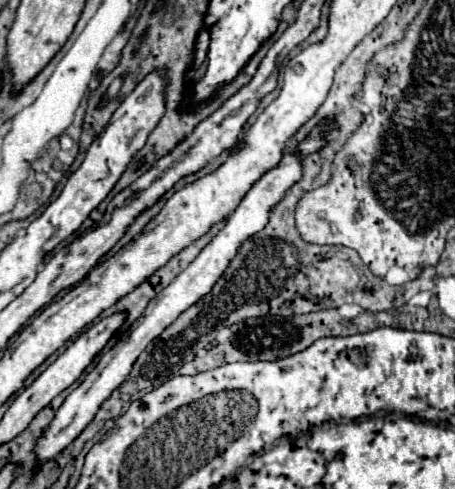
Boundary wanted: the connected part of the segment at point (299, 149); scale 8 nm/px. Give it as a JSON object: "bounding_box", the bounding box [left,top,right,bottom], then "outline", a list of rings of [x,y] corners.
{"bounding_box":[36,115,336,461],"outline":[[[328,115],[322,121],[318,121],[304,139],[296,141],[296,145],[292,149],[284,151],[284,159],[280,159],[280,163],[276,167],[272,167],[272,171],[268,171],[268,175],[264,175],[264,179],[260,179],[260,183],[256,183],[256,187],[252,187],[252,191],[248,191],[248,195],[244,195],[244,203],[240,203],[240,207],[236,207],[236,211],[230,215],[226,225],[218,231],[218,235],[200,251],[200,255],[162,293],[158,293],[148,303],[144,315],[132,323],[130,331],[124,333],[120,337],[120,341],[108,353],[104,353],[100,363],[86,375],[86,379],[68,395],[64,405],[58,409],[48,431],[44,433],[44,437],[36,445],[38,461],[48,461],[56,453],[60,453],[66,445],[70,445],[82,433],[82,429],[94,419],[102,401],[106,401],[110,397],[110,393],[128,377],[134,361],[148,347],[148,343],[152,343],[152,339],[160,337],[160,333],[168,325],[172,325],[180,313],[184,313],[188,307],[196,305],[204,295],[208,295],[208,291],[216,285],[220,275],[224,275],[224,271],[228,269],[228,263],[238,255],[238,249],[242,247],[242,243],[248,241],[252,235],[256,235],[258,231],[262,231],[268,225],[272,207],[276,207],[276,203],[280,203],[280,199],[284,199],[286,191],[302,179],[304,159],[310,153],[318,153],[328,145],[328,135],[334,131],[334,127],[336,127],[336,115]]]}

